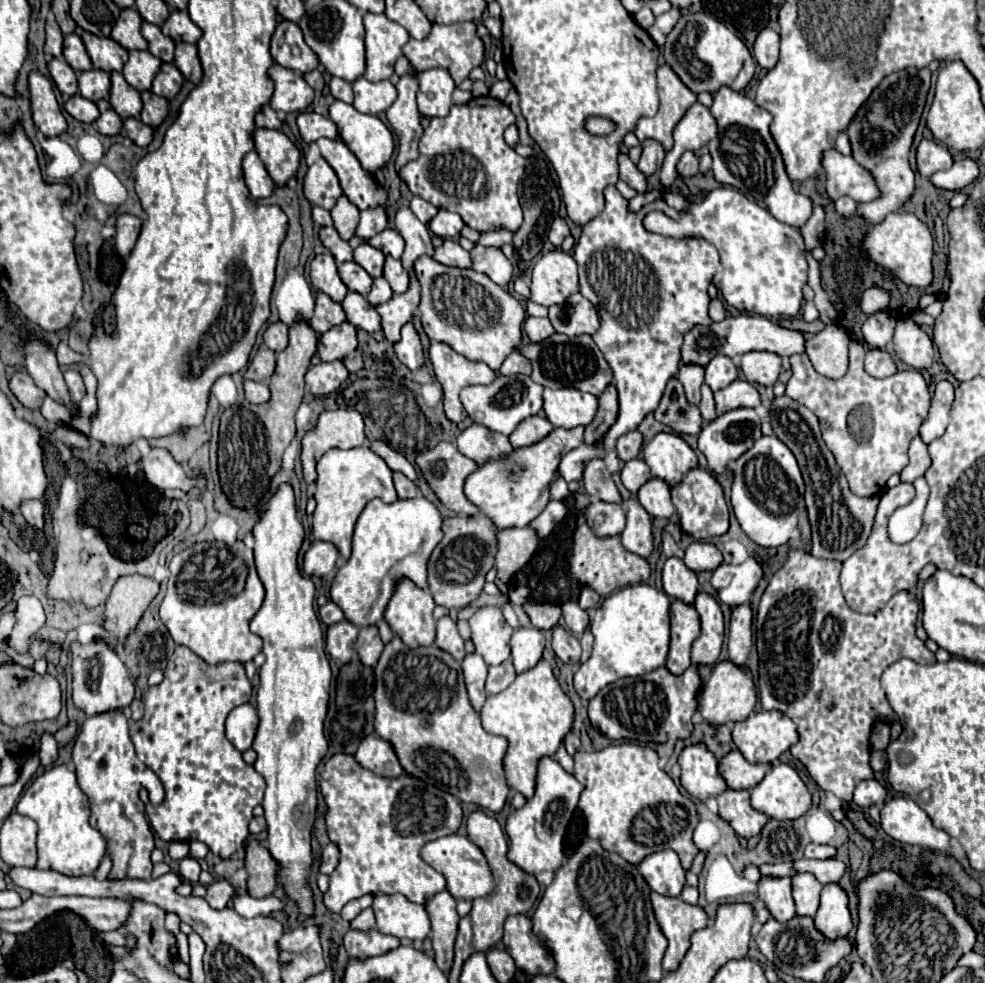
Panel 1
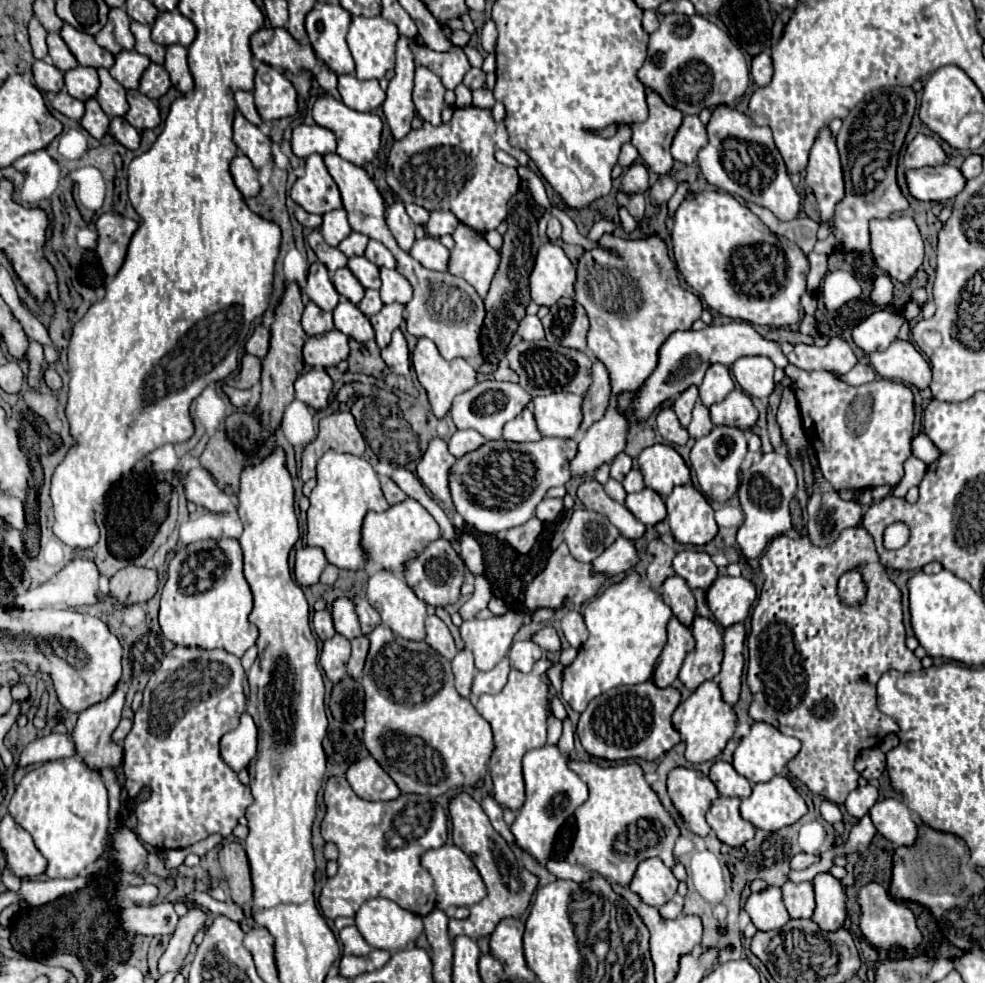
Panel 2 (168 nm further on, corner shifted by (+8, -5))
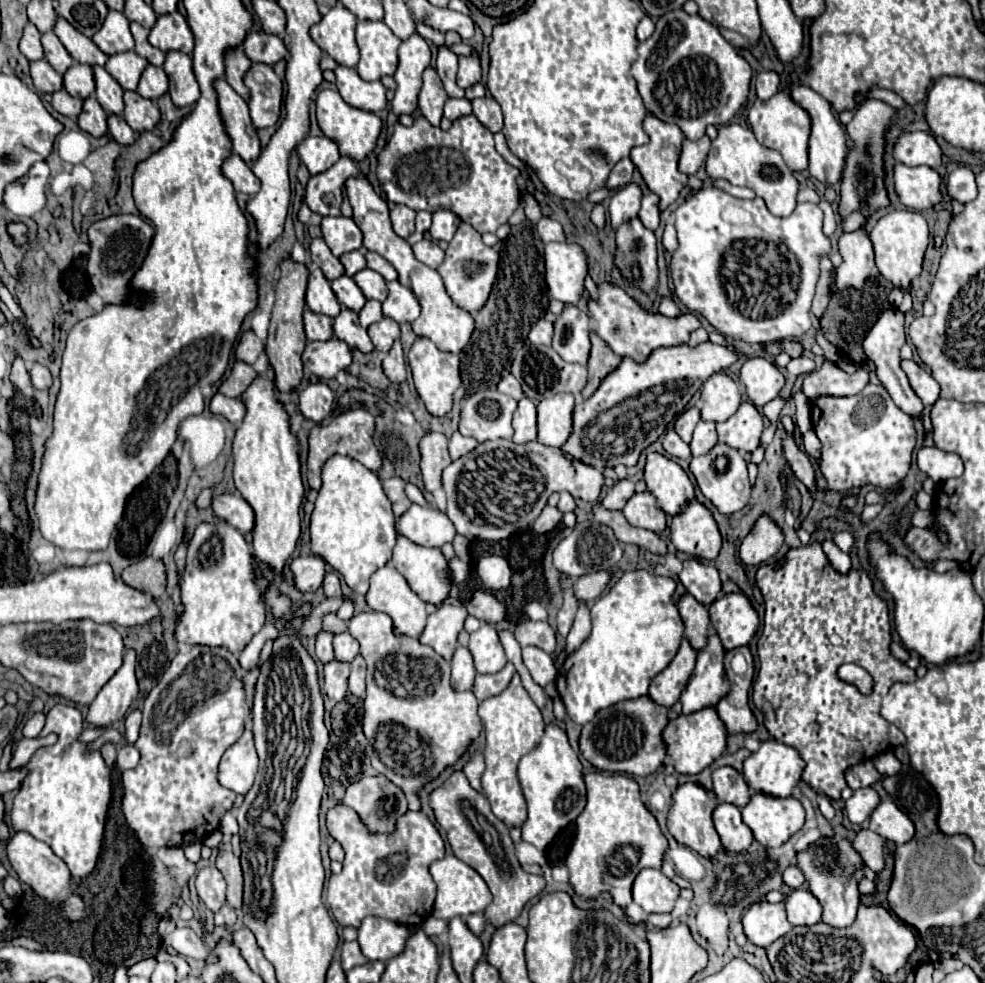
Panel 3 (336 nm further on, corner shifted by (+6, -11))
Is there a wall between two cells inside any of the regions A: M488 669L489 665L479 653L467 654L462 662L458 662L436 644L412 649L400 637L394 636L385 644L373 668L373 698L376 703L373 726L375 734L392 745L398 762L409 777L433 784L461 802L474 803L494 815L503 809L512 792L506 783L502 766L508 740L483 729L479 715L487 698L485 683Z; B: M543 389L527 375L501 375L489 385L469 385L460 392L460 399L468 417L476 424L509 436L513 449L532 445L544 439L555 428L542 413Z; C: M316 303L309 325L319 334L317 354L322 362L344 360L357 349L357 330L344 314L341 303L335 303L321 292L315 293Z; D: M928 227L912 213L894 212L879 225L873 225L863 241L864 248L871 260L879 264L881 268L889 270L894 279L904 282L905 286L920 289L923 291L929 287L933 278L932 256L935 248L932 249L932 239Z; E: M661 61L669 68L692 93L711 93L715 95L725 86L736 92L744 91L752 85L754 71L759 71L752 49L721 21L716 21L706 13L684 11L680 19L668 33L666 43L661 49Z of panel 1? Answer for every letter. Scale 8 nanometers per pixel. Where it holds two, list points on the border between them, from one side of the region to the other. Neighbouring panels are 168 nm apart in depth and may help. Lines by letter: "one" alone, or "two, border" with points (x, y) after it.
A: two, border (461, 662), (460, 666), (467, 699), (478, 712)
B: two, border (541, 413), (525, 417), (509, 433), (509, 436)
C: two, border (346, 321), (344, 320), (332, 326), (319, 335)
D: one
E: one

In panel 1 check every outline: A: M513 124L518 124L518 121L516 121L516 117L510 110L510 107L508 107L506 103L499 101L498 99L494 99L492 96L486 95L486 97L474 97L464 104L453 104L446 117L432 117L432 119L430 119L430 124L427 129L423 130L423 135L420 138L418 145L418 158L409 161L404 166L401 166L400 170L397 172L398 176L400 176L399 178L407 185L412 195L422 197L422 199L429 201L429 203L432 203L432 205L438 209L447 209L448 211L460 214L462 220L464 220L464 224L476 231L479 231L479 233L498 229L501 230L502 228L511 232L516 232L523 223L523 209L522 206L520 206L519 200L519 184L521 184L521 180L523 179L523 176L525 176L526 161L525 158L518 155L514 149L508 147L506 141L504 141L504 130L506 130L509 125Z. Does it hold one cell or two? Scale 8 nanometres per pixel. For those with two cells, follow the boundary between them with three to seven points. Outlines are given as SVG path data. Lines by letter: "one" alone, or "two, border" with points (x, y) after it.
A: one

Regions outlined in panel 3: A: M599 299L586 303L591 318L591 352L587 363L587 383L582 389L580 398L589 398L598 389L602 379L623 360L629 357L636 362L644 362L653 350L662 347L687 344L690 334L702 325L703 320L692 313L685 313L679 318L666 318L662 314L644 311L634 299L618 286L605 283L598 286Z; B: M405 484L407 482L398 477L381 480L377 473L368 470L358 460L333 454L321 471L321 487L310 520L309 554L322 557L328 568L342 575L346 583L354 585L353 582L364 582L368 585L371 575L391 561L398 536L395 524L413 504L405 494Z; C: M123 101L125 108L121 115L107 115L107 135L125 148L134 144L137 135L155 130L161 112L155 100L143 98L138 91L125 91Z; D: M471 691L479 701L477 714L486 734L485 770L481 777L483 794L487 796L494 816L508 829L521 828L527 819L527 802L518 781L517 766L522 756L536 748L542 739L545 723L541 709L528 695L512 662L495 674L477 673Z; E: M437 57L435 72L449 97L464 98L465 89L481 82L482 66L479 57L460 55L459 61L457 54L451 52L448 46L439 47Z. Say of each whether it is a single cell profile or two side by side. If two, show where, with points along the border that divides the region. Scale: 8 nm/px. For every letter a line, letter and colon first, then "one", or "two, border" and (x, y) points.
A: two, border (592, 329), (615, 353), (622, 357)
B: two, border (381, 480), (383, 492), (392, 506), (392, 513), (396, 521)
C: two, border (122, 114), (125, 122), (137, 134)
D: two, border (516, 673), (510, 678), (509, 683), (500, 693), (486, 697), (479, 702)
E: two, border (459, 61), (456, 82), (464, 89)

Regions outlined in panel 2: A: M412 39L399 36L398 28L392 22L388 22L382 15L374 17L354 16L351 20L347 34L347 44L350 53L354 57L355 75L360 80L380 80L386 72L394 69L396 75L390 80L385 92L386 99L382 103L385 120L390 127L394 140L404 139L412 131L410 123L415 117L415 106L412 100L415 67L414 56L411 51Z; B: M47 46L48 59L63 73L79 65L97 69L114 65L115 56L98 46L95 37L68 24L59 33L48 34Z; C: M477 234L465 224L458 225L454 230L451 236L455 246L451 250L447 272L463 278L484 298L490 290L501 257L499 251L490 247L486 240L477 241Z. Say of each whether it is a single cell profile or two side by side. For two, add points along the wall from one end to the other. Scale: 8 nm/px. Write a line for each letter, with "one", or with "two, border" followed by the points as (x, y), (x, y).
A: two, border (399, 36), (395, 43), (394, 68)
B: two, border (59, 33), (58, 35), (79, 64)
C: one

